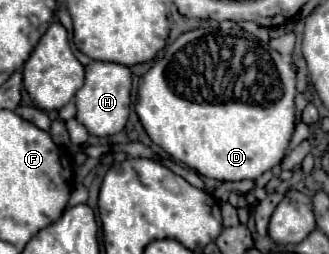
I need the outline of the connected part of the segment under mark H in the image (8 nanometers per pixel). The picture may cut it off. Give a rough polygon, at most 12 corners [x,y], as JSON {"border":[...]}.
{"border":[[92,61],[76,93],[76,119],[90,135],[124,129],[132,73]]}

